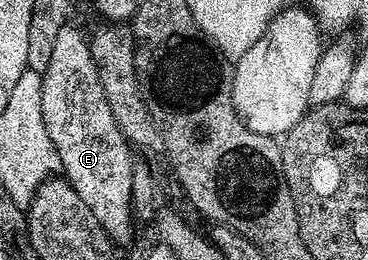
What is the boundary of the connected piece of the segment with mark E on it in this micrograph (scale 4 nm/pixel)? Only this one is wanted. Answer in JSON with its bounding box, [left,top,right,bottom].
[42,25,134,244]

